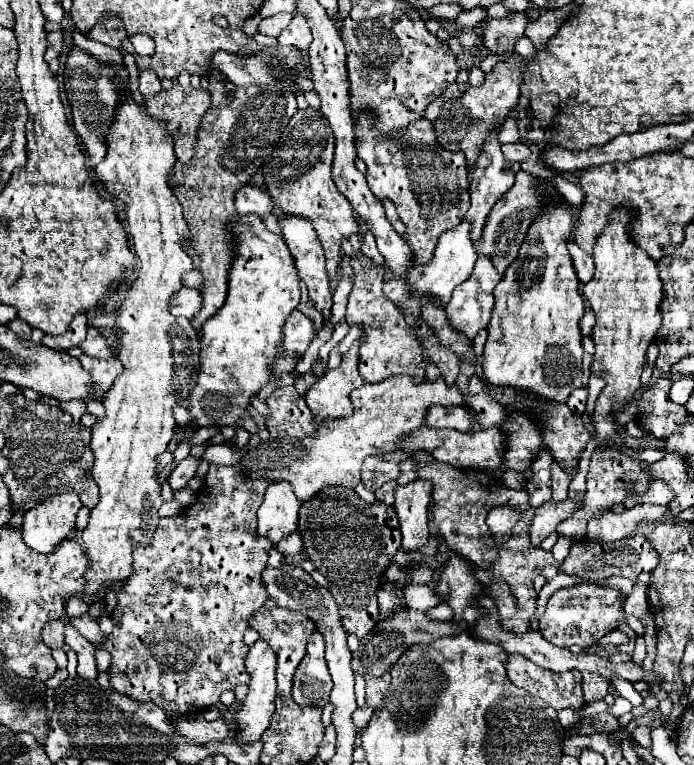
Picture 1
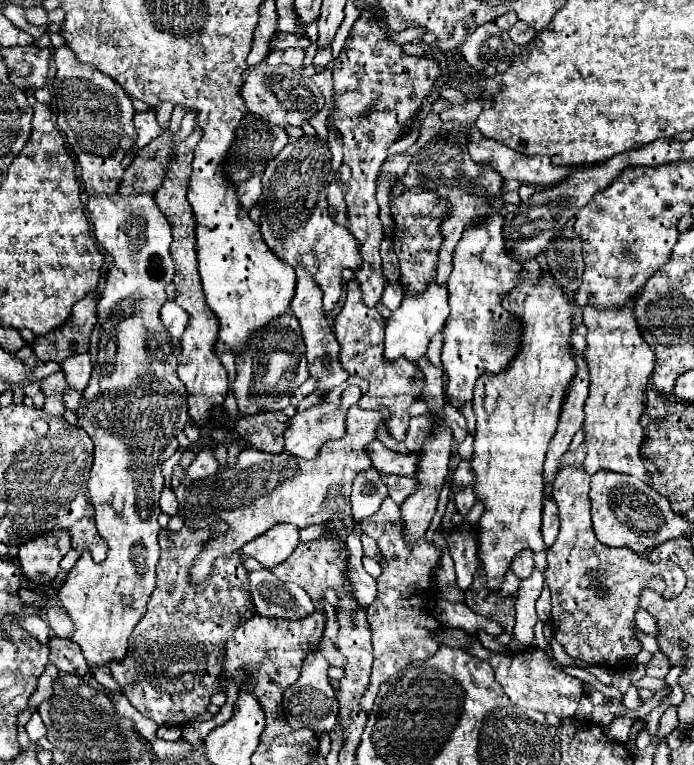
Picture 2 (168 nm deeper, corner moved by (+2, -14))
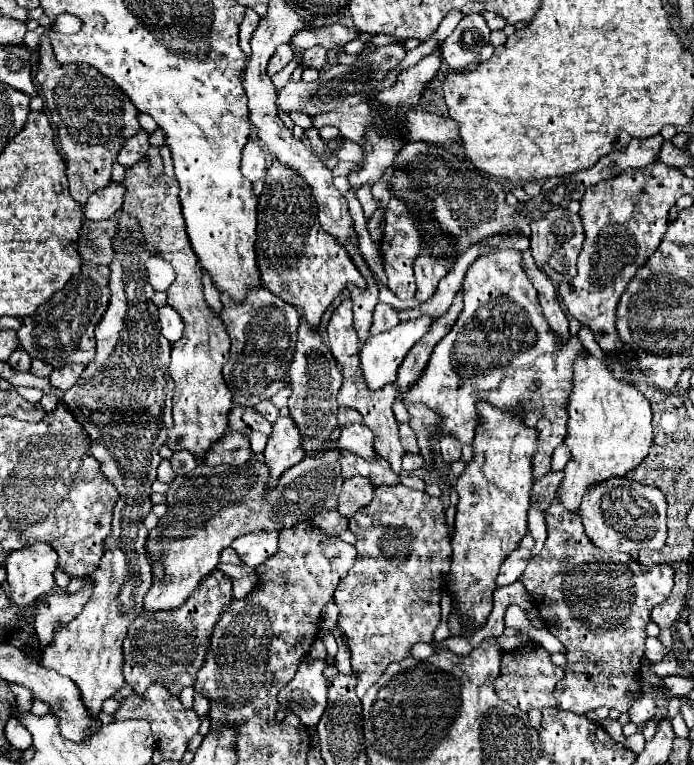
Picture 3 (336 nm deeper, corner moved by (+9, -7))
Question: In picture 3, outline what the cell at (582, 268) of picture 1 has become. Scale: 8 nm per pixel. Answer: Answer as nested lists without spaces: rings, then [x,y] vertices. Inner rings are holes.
[[[555,209],[545,213],[545,217],[539,217],[537,221],[531,223],[531,255],[537,263],[539,269],[545,271],[545,275],[555,283],[563,283],[563,281],[571,281],[577,275],[577,257],[583,245],[583,225],[581,225],[581,217],[575,213],[569,213],[567,209]]]

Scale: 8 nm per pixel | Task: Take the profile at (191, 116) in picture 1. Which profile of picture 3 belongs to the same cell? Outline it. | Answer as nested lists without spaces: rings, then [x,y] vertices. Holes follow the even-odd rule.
[[[109,181],[107,187],[95,191],[89,197],[89,201],[83,207],[83,213],[87,219],[93,219],[93,221],[107,219],[121,209],[123,197],[125,197],[125,183]]]

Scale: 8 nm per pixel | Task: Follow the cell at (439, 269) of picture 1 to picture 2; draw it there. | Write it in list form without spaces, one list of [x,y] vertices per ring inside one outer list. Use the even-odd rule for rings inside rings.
[[[430,282],[424,292],[404,296],[402,306],[396,312],[392,312],[392,316],[386,324],[384,360],[392,362],[396,358],[406,358],[410,362],[416,362],[420,356],[426,354],[432,336],[444,328],[444,322],[448,320],[448,314],[450,314],[448,290],[444,286],[438,286],[438,284]]]

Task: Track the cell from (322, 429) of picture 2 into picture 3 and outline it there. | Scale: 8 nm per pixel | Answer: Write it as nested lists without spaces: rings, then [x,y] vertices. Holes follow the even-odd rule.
[[[279,417],[263,451],[265,463],[269,465],[269,485],[275,485],[285,469],[299,463],[305,457],[299,429],[293,423],[295,421],[291,421],[291,417]]]

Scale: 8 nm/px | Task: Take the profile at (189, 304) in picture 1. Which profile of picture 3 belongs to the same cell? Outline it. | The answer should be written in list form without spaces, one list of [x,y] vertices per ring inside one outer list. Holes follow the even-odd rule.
[[[163,305],[159,309],[159,323],[161,323],[161,333],[167,337],[169,343],[175,343],[181,339],[183,321],[181,321],[181,315],[171,305]]]

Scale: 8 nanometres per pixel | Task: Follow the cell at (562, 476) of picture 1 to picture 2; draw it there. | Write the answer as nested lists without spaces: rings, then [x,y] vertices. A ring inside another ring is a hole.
[[[550,498],[544,502],[544,510],[542,510],[542,538],[546,548],[550,548],[558,536],[558,506],[556,502]]]

